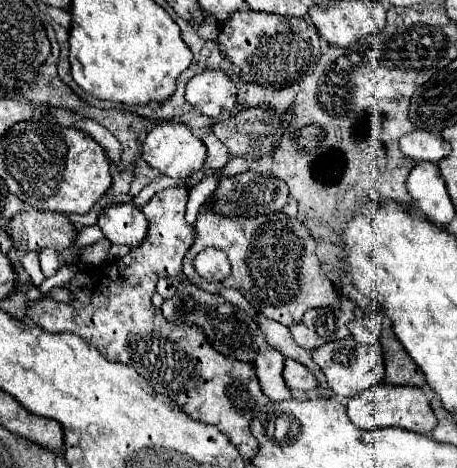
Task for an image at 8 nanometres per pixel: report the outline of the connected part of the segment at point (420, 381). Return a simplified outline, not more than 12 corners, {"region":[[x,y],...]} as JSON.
{"region":[[386,323],[382,337],[386,383],[426,383],[424,373],[410,359]]}

